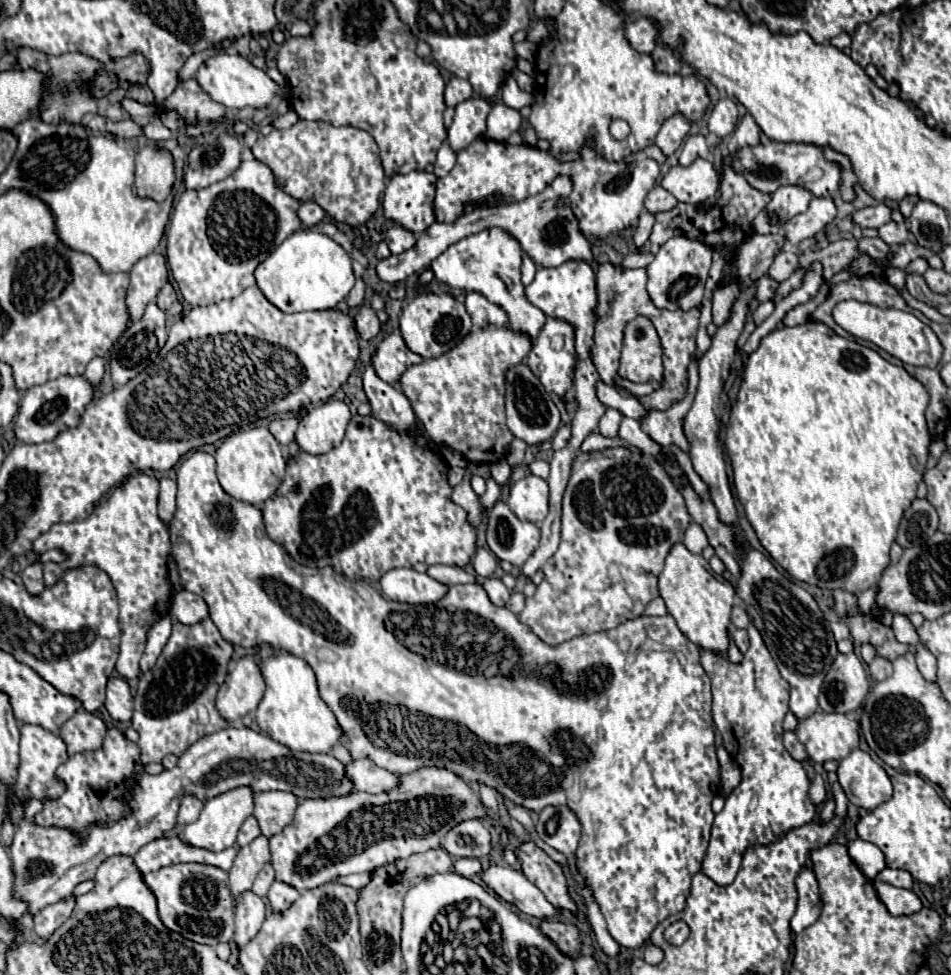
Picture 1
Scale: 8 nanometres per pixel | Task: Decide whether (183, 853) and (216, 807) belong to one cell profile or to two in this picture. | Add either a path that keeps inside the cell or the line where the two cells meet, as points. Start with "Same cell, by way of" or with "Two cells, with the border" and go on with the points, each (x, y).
Two cells, with the border (180, 837), (187, 846), (199, 847), (211, 852), (222, 852), (227, 848), (236, 846)

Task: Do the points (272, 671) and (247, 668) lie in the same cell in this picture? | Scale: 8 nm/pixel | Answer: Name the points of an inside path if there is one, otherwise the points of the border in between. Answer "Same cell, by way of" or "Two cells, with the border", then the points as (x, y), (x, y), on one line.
Two cells, with the border (252, 714), (254, 711), (256, 711), (259, 702), (262, 700), (266, 688), (263, 675), (260, 671), (259, 660)

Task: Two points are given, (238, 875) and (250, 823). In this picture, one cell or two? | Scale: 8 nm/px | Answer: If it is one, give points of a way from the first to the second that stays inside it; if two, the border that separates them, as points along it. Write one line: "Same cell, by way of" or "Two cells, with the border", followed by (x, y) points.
Two cells, with the border (238, 848), (244, 848), (245, 846), (248, 846), (249, 844), (251, 844), (251, 842), (254, 842), (259, 836), (262, 835)

